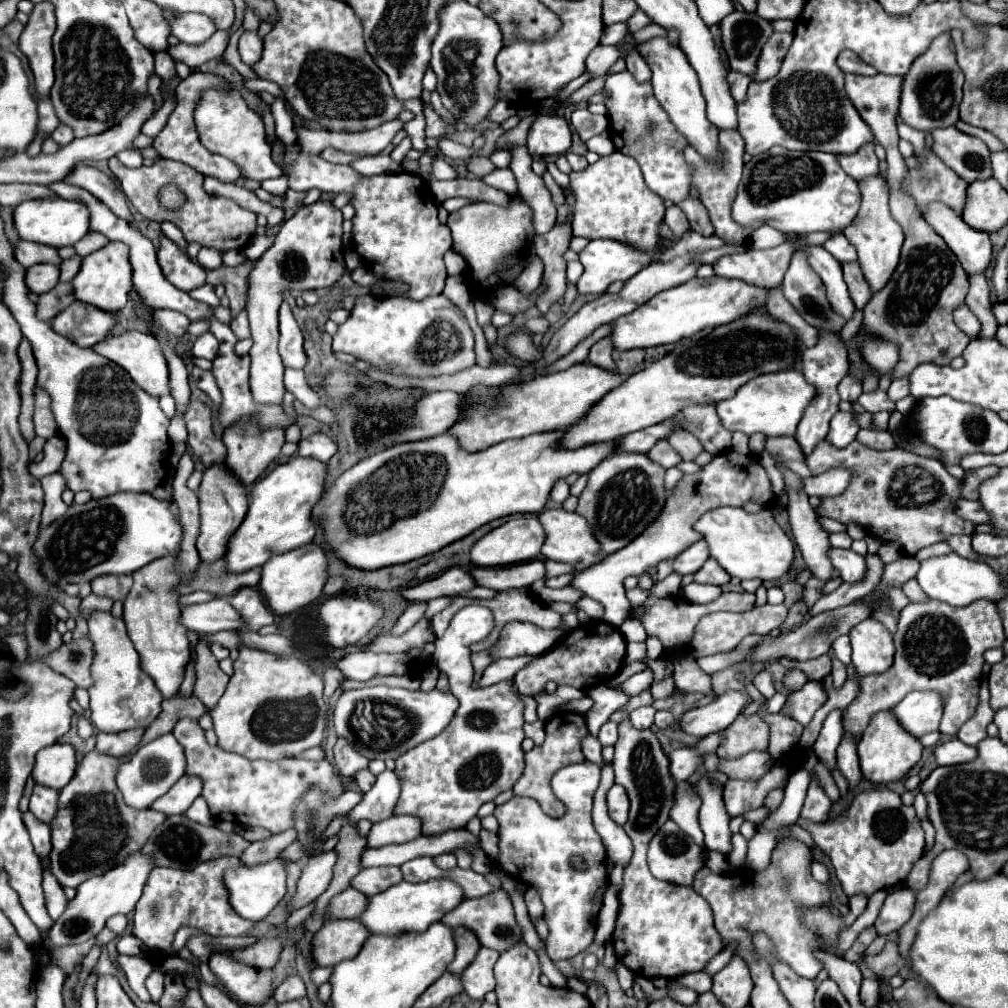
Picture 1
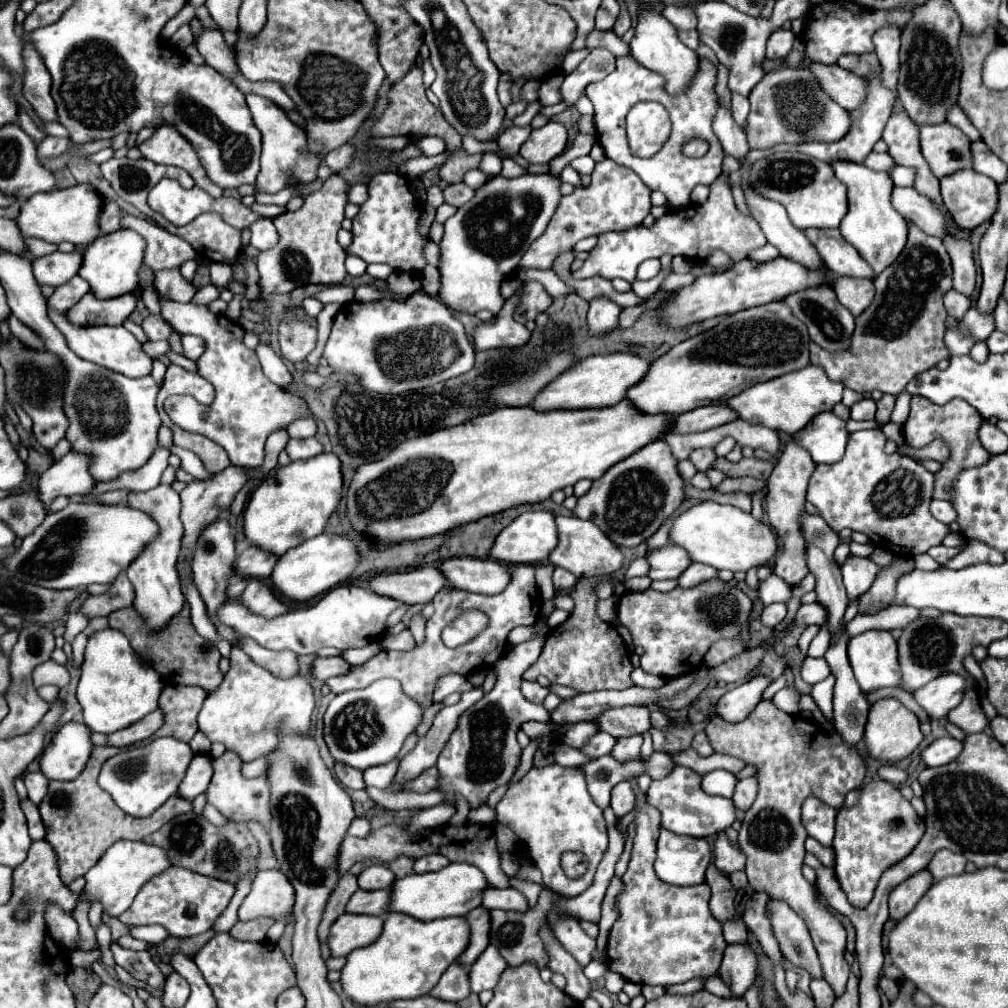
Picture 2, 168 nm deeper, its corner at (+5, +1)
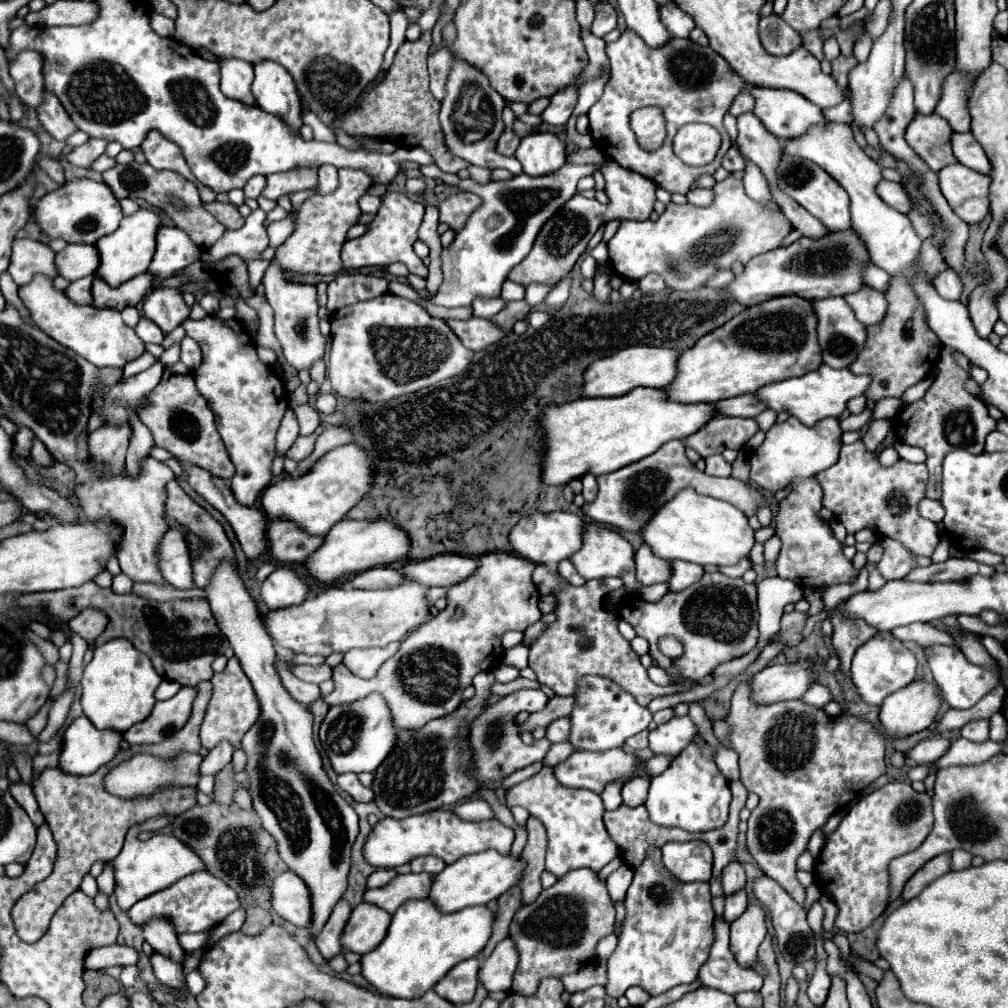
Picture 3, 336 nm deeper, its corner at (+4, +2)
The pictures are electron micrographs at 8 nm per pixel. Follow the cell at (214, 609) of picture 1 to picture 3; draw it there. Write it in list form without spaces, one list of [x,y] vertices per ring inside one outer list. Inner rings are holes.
[[[406,582],[388,590],[356,590],[332,586],[298,606],[272,610],[260,618],[266,632],[282,648],[288,648],[296,654],[344,654],[352,648],[386,646],[388,642],[402,640],[408,632],[424,624],[430,616],[424,594],[426,588],[416,582]]]

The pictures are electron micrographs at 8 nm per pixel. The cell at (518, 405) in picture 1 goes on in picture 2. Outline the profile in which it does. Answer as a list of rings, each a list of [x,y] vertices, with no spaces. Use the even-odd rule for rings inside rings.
[[[607,353],[607,355],[593,355],[571,369],[563,371],[555,381],[551,381],[531,405],[535,409],[587,409],[587,407],[611,407],[625,399],[627,391],[637,385],[649,371],[651,363],[635,353]]]

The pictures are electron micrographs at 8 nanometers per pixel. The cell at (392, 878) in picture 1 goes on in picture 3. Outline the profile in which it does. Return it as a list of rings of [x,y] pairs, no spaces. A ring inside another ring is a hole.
[[[376,870],[372,872],[372,876],[368,876],[368,888],[380,888],[380,886],[386,886],[392,878],[396,876],[396,870]]]

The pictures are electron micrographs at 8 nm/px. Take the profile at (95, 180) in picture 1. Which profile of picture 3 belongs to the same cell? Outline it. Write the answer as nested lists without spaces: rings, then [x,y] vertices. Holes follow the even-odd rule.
[[[160,228],[156,236],[156,260],[152,260],[148,272],[154,276],[152,288],[158,288],[162,280],[174,276],[178,270],[200,260],[200,248],[190,236],[178,228]]]

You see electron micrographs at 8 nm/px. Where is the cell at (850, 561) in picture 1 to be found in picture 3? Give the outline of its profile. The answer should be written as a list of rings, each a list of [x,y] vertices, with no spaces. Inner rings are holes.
[[[884,540],[884,556],[882,560],[876,564],[878,572],[882,574],[882,578],[886,582],[890,580],[898,580],[898,578],[904,578],[912,568],[914,568],[914,562],[912,562],[912,554],[896,540]]]

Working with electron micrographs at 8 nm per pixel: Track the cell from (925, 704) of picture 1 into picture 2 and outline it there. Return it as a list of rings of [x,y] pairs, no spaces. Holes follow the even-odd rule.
[[[943,673],[915,691],[917,703],[927,711],[929,719],[943,719],[955,709],[967,689],[967,677],[959,673]]]

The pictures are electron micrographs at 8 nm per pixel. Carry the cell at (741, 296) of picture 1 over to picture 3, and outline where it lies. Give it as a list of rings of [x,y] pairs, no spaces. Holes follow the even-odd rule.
[[[852,230],[832,232],[822,240],[798,238],[786,248],[776,248],[754,256],[748,264],[744,264],[742,274],[734,276],[724,292],[730,300],[736,300],[744,306],[754,306],[776,296],[800,296],[806,300],[846,296],[864,286],[860,278],[864,262],[868,262],[868,252],[860,240],[856,240]]]

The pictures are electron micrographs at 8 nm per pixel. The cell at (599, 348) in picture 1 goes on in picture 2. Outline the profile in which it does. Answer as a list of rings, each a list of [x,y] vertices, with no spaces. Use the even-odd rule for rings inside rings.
[[[595,297],[589,301],[589,333],[591,335],[603,335],[609,333],[609,329],[615,329],[619,325],[619,313],[623,309],[613,303],[609,297]]]

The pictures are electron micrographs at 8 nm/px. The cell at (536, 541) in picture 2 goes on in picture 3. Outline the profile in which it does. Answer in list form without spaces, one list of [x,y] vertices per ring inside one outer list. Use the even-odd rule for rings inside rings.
[[[548,512],[548,514],[536,514],[536,516],[526,516],[512,528],[512,536],[508,536],[510,546],[514,554],[520,558],[532,560],[534,564],[546,564],[546,566],[556,566],[560,560],[566,560],[572,556],[580,546],[582,546],[582,524],[584,520],[576,514],[568,512]]]

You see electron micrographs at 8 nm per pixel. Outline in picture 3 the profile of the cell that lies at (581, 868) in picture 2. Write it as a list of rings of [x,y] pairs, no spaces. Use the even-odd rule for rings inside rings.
[[[588,868],[572,870],[558,882],[542,890],[536,902],[516,910],[510,924],[510,938],[520,954],[514,972],[512,992],[530,996],[546,976],[576,972],[596,956],[596,944],[602,936],[614,932],[614,906],[610,904],[606,884]],[[588,960],[588,962],[586,962]]]

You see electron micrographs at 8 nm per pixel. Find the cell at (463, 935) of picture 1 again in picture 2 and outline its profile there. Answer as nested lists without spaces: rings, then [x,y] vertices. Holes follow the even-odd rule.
[[[477,907],[467,915],[467,921],[471,925],[471,941],[469,947],[463,951],[459,957],[459,963],[463,965],[473,965],[477,957],[487,949],[489,945],[489,929],[491,929],[491,913],[487,907]]]

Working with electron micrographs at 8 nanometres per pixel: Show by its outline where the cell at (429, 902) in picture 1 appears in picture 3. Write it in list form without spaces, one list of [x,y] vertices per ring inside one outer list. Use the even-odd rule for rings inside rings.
[[[496,850],[470,854],[450,866],[446,866],[444,872],[432,876],[428,898],[444,914],[458,912],[468,906],[484,906],[484,904],[492,902],[494,898],[498,898],[500,894],[504,894],[508,888],[512,888],[520,880],[522,868],[524,868],[524,864],[518,858],[502,856]]]

